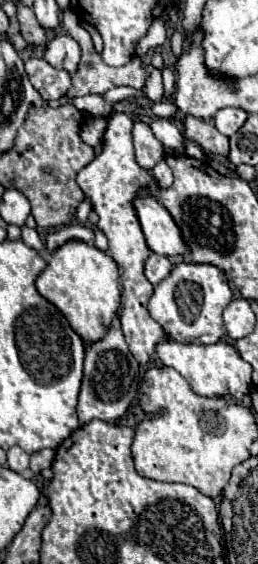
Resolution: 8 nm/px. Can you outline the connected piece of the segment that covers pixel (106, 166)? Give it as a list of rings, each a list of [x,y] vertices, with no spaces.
[[[116,112],[110,114],[108,128],[104,134],[104,148],[86,168],[78,172],[76,184],[82,188],[92,210],[98,214],[100,230],[106,234],[110,244],[110,256],[122,270],[122,278],[120,278],[122,280],[122,316],[120,316],[122,332],[132,356],[146,366],[152,360],[156,344],[160,344],[166,338],[166,332],[162,332],[162,326],[156,320],[152,320],[152,316],[146,310],[148,300],[154,294],[154,286],[144,276],[144,260],[150,256],[150,248],[144,240],[140,222],[132,208],[132,200],[144,194],[152,196],[156,188],[142,190],[142,186],[152,184],[154,178],[150,172],[142,170],[136,164],[134,146],[132,146],[132,124],[134,124],[132,118],[126,114],[116,114]]]

